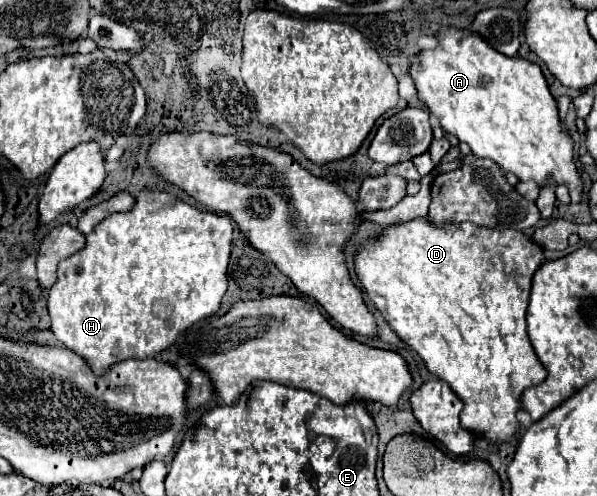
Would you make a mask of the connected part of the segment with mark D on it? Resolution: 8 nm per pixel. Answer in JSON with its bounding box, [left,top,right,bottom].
[355,217,547,443]

